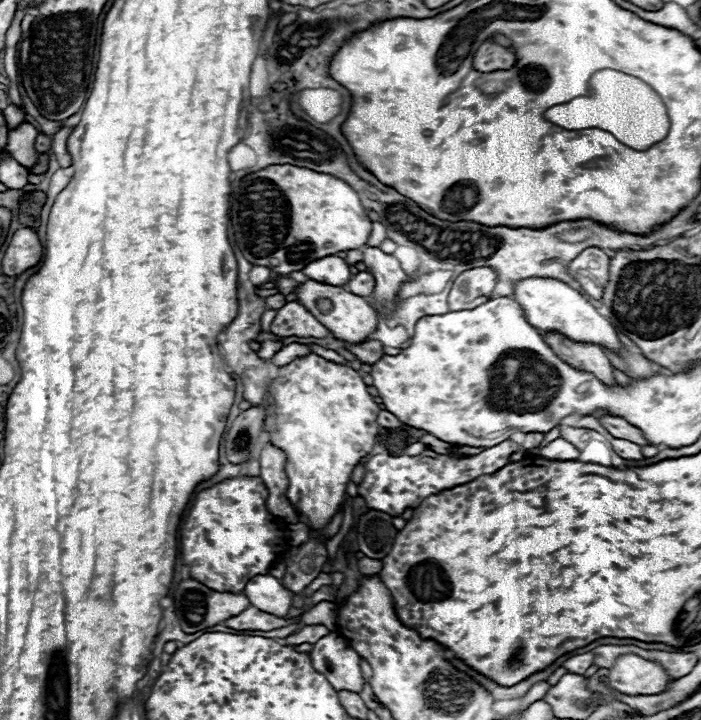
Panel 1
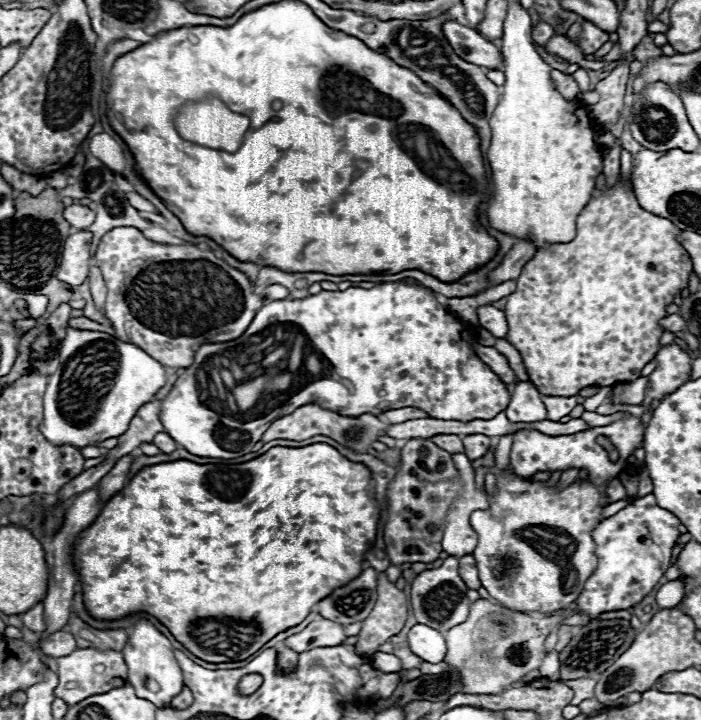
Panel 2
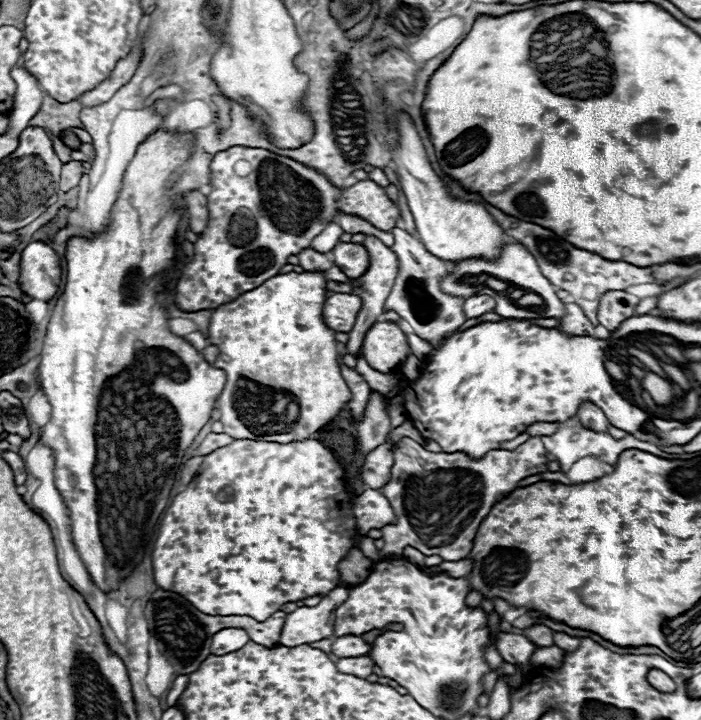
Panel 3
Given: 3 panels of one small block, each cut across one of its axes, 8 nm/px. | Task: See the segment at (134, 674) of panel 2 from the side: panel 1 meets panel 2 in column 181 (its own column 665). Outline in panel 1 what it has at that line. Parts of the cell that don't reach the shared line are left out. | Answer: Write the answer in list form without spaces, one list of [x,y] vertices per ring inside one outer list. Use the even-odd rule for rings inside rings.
[[[626,654],[616,660],[604,682],[622,694],[650,696],[656,692],[666,692],[676,678],[670,678],[668,672],[654,660]]]

